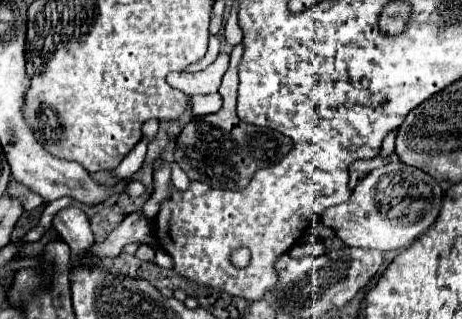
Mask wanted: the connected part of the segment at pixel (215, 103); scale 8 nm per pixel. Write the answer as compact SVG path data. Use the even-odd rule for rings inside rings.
M217 93L207 95L194 95L192 97L192 115L202 117L220 111L222 107L222 97Z

